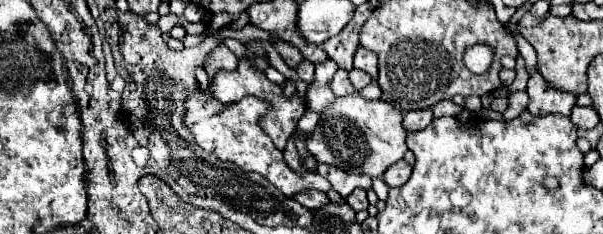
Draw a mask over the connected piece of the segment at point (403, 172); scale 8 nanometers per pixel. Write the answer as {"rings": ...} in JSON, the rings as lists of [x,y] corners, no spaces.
{"rings":[[[403,160],[401,164],[393,164],[393,168],[389,168],[389,170],[385,172],[383,180],[385,180],[385,184],[387,184],[387,186],[391,186],[391,188],[401,186],[401,184],[405,184],[405,182],[409,180],[411,170],[413,170],[413,168]]]}

